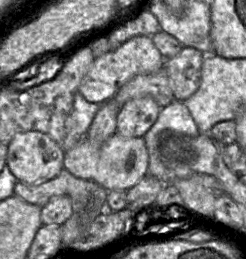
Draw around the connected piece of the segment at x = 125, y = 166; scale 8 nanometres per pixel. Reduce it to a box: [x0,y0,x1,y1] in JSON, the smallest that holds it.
[64,133,149,191]

